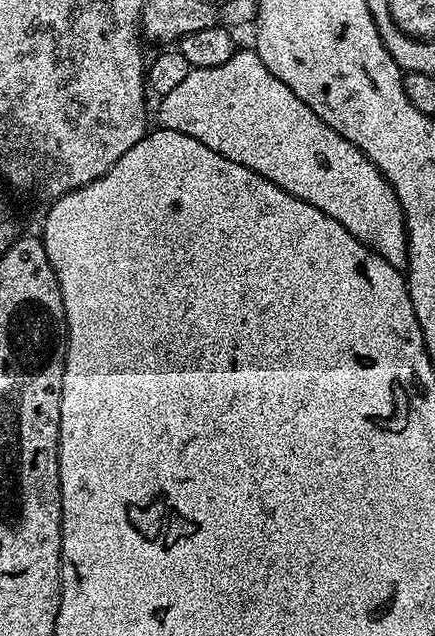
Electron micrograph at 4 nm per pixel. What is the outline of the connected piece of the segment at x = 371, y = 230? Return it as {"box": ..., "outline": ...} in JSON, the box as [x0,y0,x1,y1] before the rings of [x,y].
{"box":[154,49,408,268],"outline":[[[237,49],[236,53],[230,56],[230,60],[226,60],[226,64],[218,64],[214,68],[189,69],[186,80],[182,80],[182,84],[178,84],[178,88],[173,88],[170,93],[163,95],[159,102],[160,107],[154,110],[154,118],[155,121],[156,118],[160,121],[157,123],[163,129],[182,132],[186,136],[194,136],[194,140],[198,140],[198,144],[206,144],[206,148],[218,152],[218,156],[226,156],[226,160],[234,160],[234,164],[242,164],[246,168],[258,172],[258,176],[278,184],[278,188],[298,196],[298,200],[306,200],[306,204],[314,204],[314,208],[318,208],[322,212],[326,212],[326,216],[338,220],[338,224],[342,224],[342,228],[346,228],[346,232],[350,232],[350,236],[354,236],[366,248],[370,248],[375,254],[382,256],[382,260],[386,260],[397,268],[407,267],[408,229],[404,223],[404,213],[398,202],[398,196],[392,185],[384,179],[380,169],[357,146],[350,144],[350,140],[346,140],[338,132],[334,132],[334,128],[327,126],[305,102],[298,100],[298,96],[294,96],[294,92],[290,92],[290,88],[286,88],[286,84],[282,84],[282,80],[278,80],[278,76],[274,76],[274,72],[270,72],[266,68],[266,64],[262,64],[262,60],[256,55],[255,49]]]}

